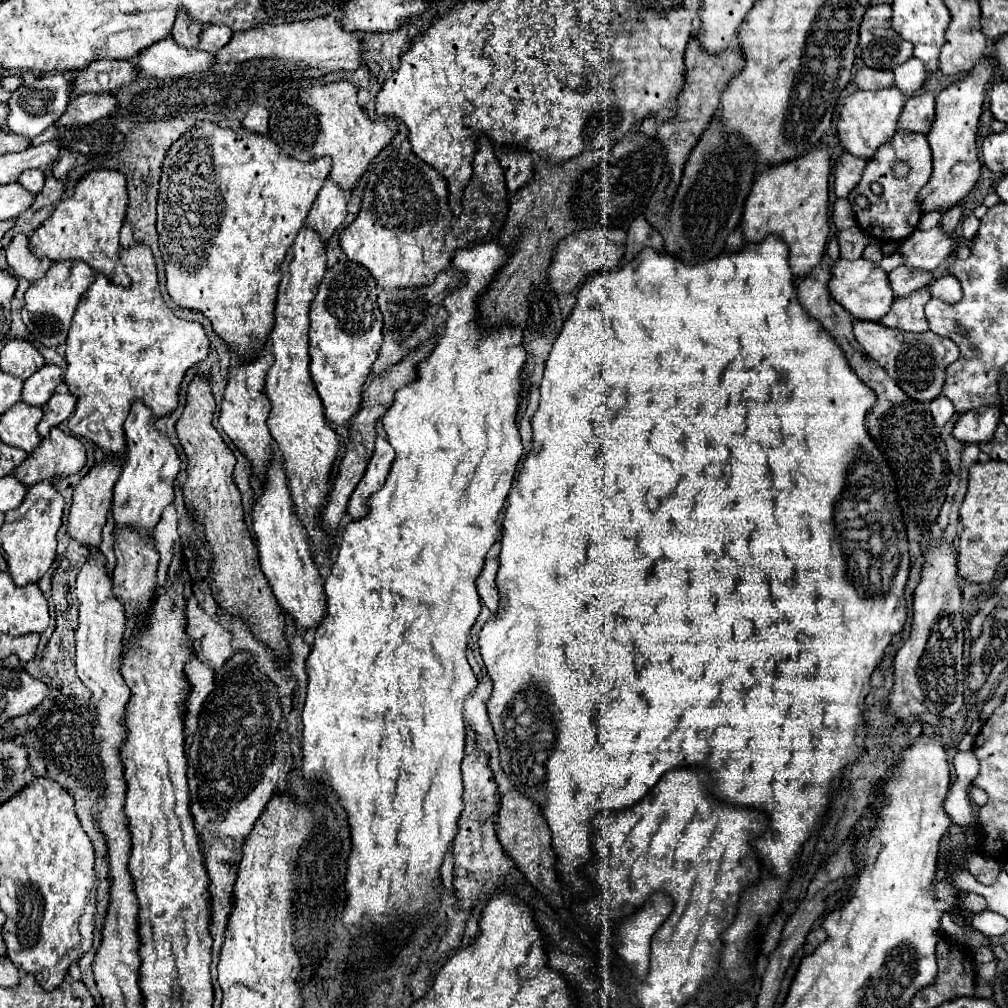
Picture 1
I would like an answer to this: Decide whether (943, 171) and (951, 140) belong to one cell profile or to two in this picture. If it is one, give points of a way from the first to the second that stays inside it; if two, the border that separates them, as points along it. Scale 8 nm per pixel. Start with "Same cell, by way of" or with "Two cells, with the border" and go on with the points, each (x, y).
Same cell, by way of (950, 156)

